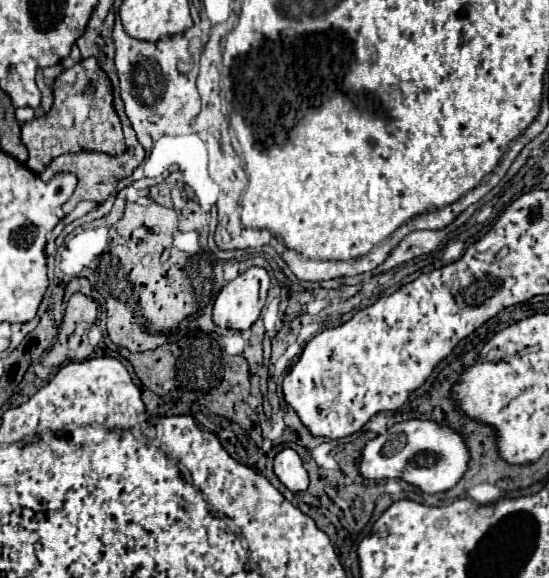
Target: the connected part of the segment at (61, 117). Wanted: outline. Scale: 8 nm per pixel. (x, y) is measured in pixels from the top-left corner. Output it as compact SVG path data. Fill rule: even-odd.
M95 58L81 60L69 70L63 70L61 76L55 78L53 84L53 108L41 116L25 122L21 126L21 140L29 150L27 168L35 174L41 174L49 162L67 152L91 150L91 152L105 152L111 156L119 156L125 152L123 132L119 124L119 116L113 110L109 98L111 82L105 72L97 66ZM85 94L85 98L81 98Z

